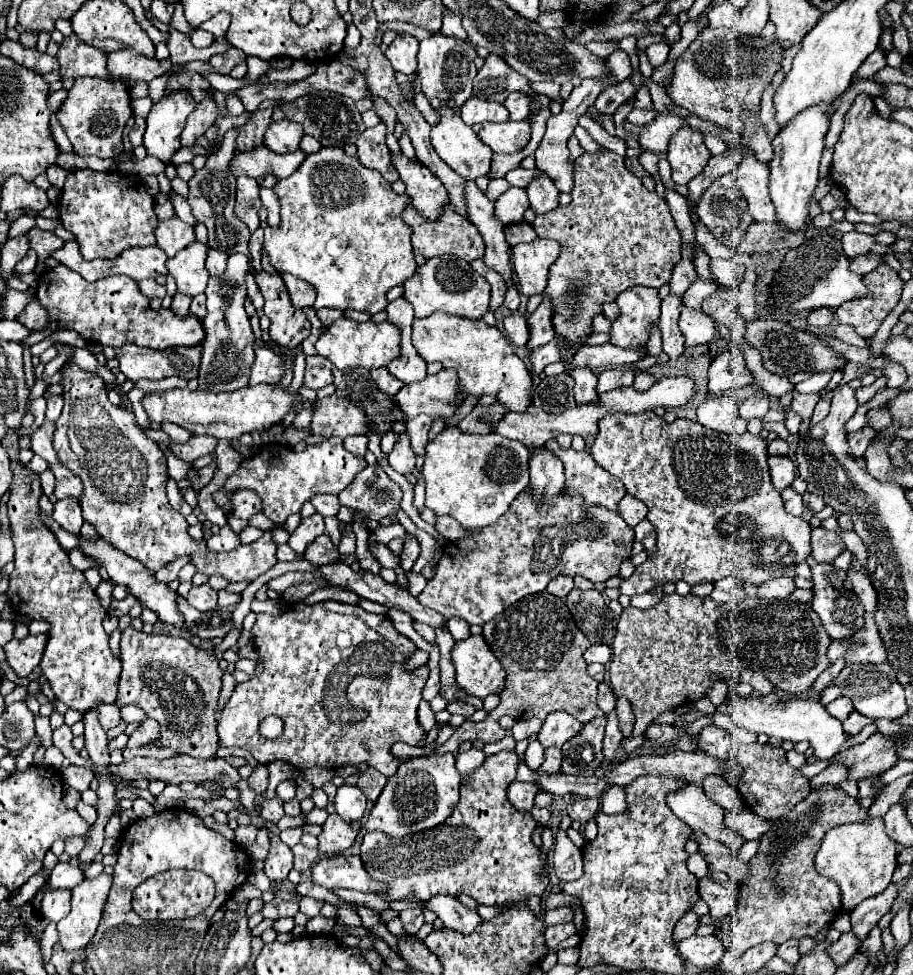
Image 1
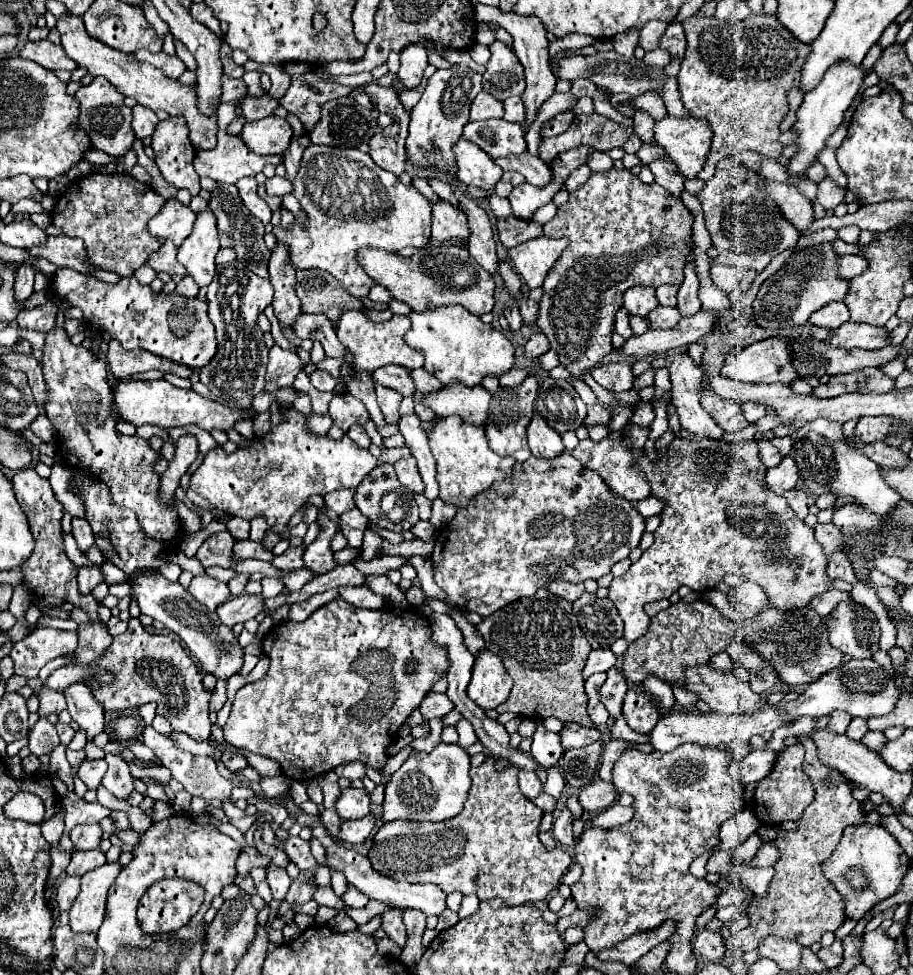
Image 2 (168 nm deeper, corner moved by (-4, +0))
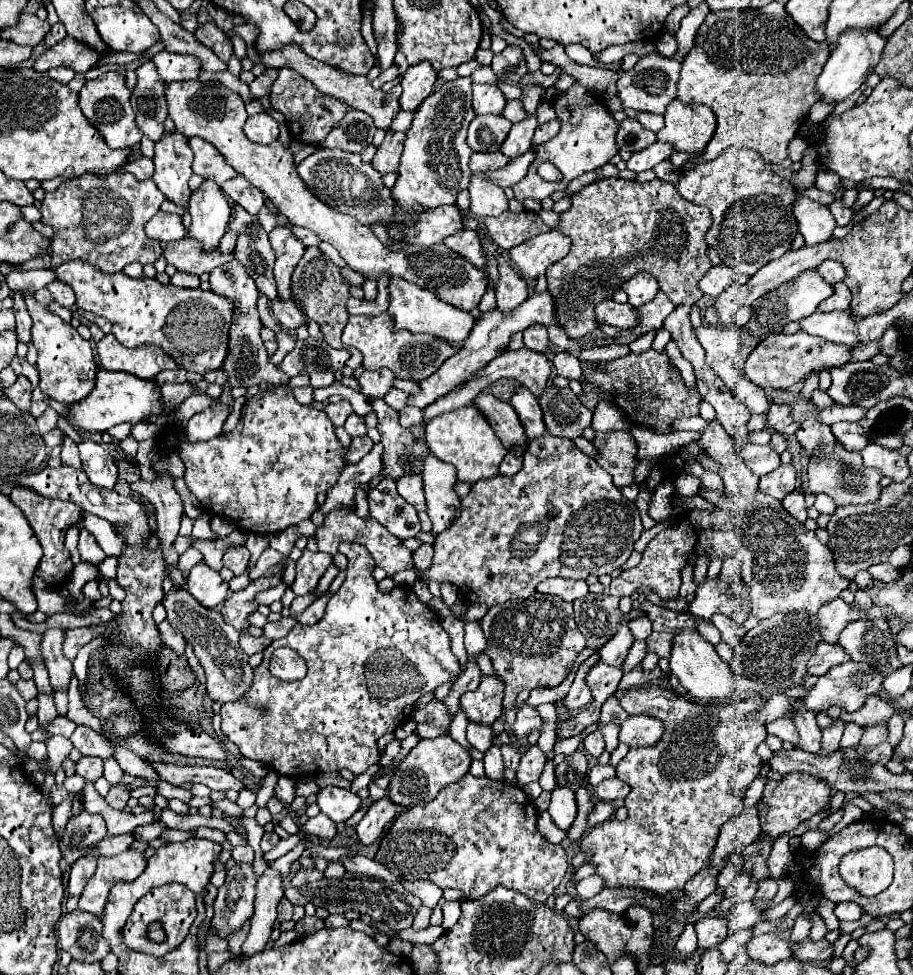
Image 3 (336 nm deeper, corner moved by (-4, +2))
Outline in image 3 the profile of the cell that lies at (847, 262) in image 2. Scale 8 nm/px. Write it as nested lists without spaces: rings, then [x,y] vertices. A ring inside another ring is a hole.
[[[825,260],[825,262],[817,268],[817,272],[819,272],[829,284],[837,284],[837,282],[841,282],[841,280],[845,278],[843,266],[841,266],[839,262],[835,262],[835,260]]]

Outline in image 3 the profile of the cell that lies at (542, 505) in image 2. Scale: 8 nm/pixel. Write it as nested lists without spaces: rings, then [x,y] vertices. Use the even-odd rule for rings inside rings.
[[[543,434],[541,438],[529,442],[529,448],[527,448],[525,460],[523,460],[523,468],[515,476],[499,476],[497,474],[495,478],[479,480],[479,482],[475,482],[475,486],[471,486],[471,492],[465,498],[461,498],[461,514],[459,514],[459,518],[447,530],[443,530],[437,536],[437,542],[433,542],[433,550],[435,550],[433,564],[431,564],[429,570],[423,570],[421,580],[449,582],[459,590],[459,594],[463,596],[465,602],[469,602],[469,604],[485,604],[485,606],[491,608],[495,604],[503,604],[503,602],[513,600],[513,598],[531,596],[535,592],[537,584],[547,580],[547,578],[561,576],[561,578],[585,580],[587,576],[611,574],[613,568],[617,568],[617,566],[627,562],[627,558],[633,552],[633,544],[637,542],[641,532],[643,532],[643,524],[641,524],[641,516],[639,516],[637,506],[631,500],[627,500],[623,496],[623,492],[613,484],[611,474],[607,474],[591,456],[587,456],[579,448],[575,448],[575,444],[571,440],[563,440],[563,438],[557,438],[557,436],[551,436],[551,434]]]

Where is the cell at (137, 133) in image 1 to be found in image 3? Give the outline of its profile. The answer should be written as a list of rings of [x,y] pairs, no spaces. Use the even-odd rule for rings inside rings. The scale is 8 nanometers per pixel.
[[[145,62],[137,68],[137,86],[131,94],[131,106],[137,114],[137,128],[143,136],[157,142],[163,134],[167,106],[163,98],[163,82],[153,62]]]

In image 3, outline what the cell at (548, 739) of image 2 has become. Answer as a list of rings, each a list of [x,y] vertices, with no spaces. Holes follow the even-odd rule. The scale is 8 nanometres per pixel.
[[[525,706],[517,712],[517,720],[515,720],[515,726],[513,726],[513,732],[517,734],[519,740],[527,738],[533,730],[539,730],[541,732],[543,728],[543,720],[541,716],[535,712],[535,708],[531,706]]]

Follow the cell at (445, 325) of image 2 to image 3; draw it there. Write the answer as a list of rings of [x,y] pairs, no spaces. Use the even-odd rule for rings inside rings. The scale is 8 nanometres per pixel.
[[[391,278],[389,292],[391,292],[391,304],[387,312],[395,318],[395,328],[399,330],[427,332],[431,336],[439,336],[439,340],[447,340],[447,344],[453,344],[453,348],[459,350],[465,344],[467,336],[471,334],[471,326],[475,326],[475,318],[469,312],[459,310],[447,302],[441,302],[429,290],[405,282],[403,278]]]

